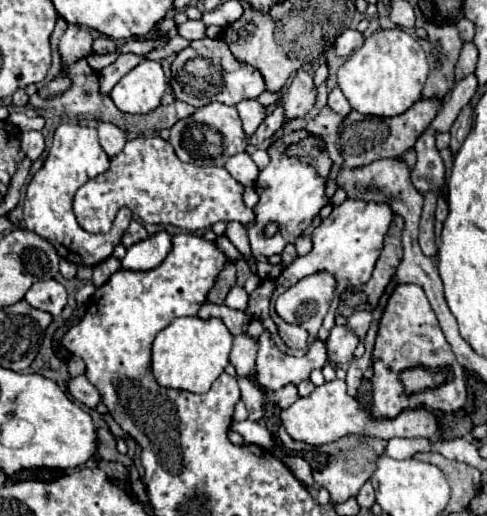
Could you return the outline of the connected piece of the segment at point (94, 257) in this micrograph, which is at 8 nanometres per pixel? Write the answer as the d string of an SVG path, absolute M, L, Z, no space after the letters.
M63 122L57 126L53 134L53 146L41 166L41 170L31 178L27 185L27 196L23 204L23 216L25 216L25 226L27 230L35 232L43 240L47 240L61 258L73 262L73 264L83 264L83 266L97 266L99 262L107 260L113 254L113 248L121 244L121 238L131 224L133 212L127 207L123 207L117 213L113 228L105 236L93 236L79 228L71 202L79 186L83 186L87 180L103 174L109 170L109 156L99 144L97 130L91 126L79 126L79 124L69 124Z

